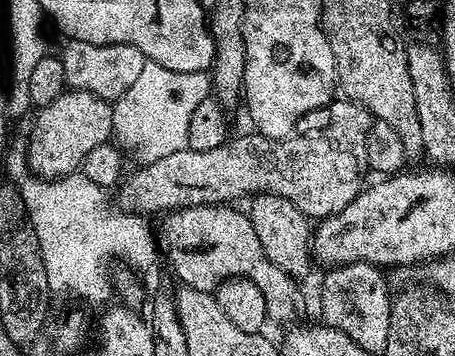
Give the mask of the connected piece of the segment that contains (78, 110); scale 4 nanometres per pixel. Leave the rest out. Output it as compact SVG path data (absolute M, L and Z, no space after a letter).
M66 89L59 100L51 100L36 113L29 146L27 142L27 159L30 171L41 179L63 178L80 171L87 152L113 138L113 107L91 92Z

